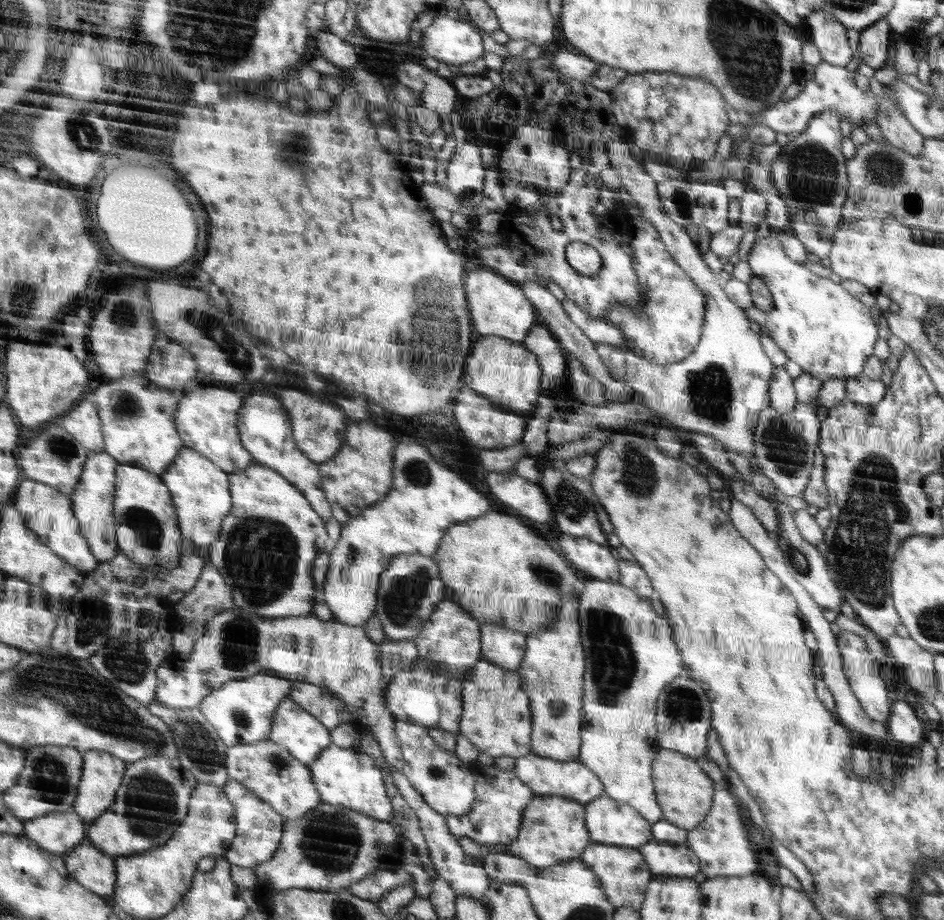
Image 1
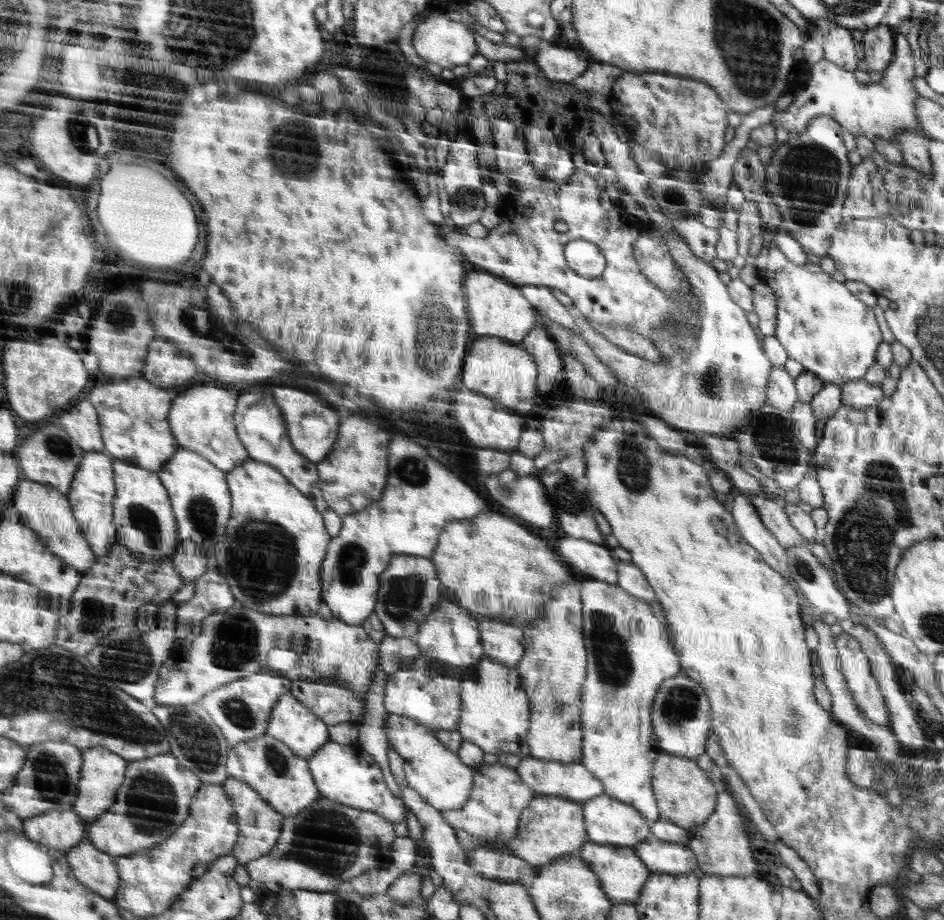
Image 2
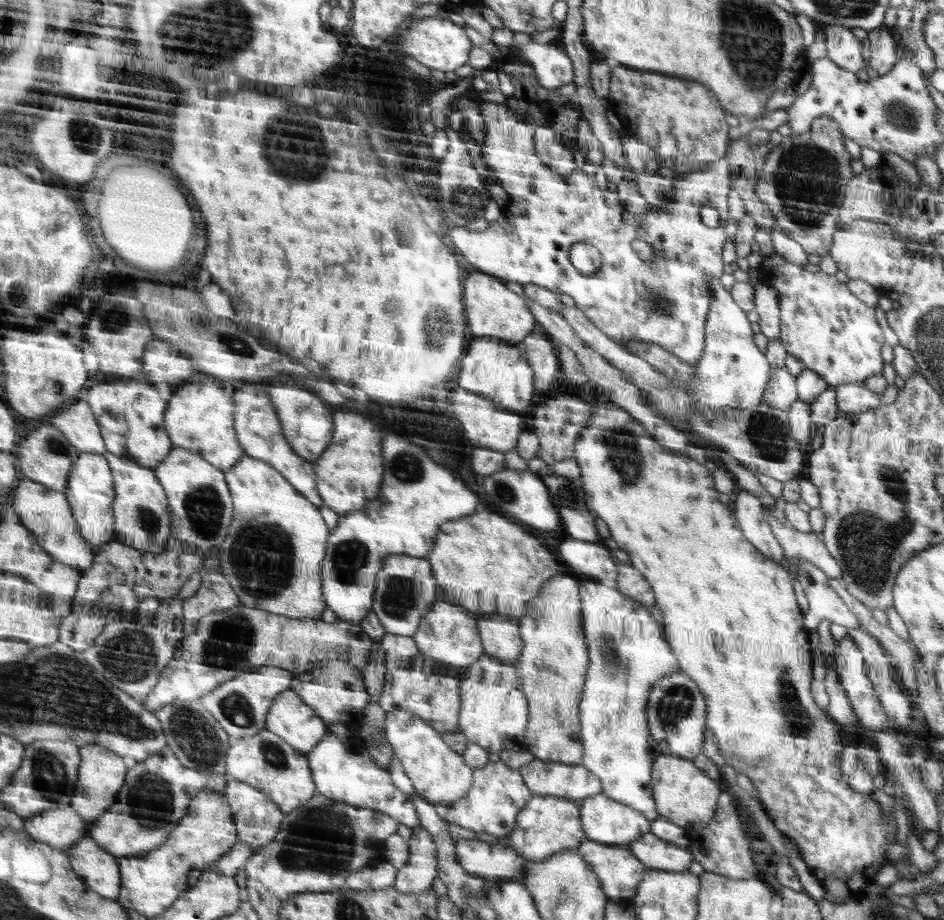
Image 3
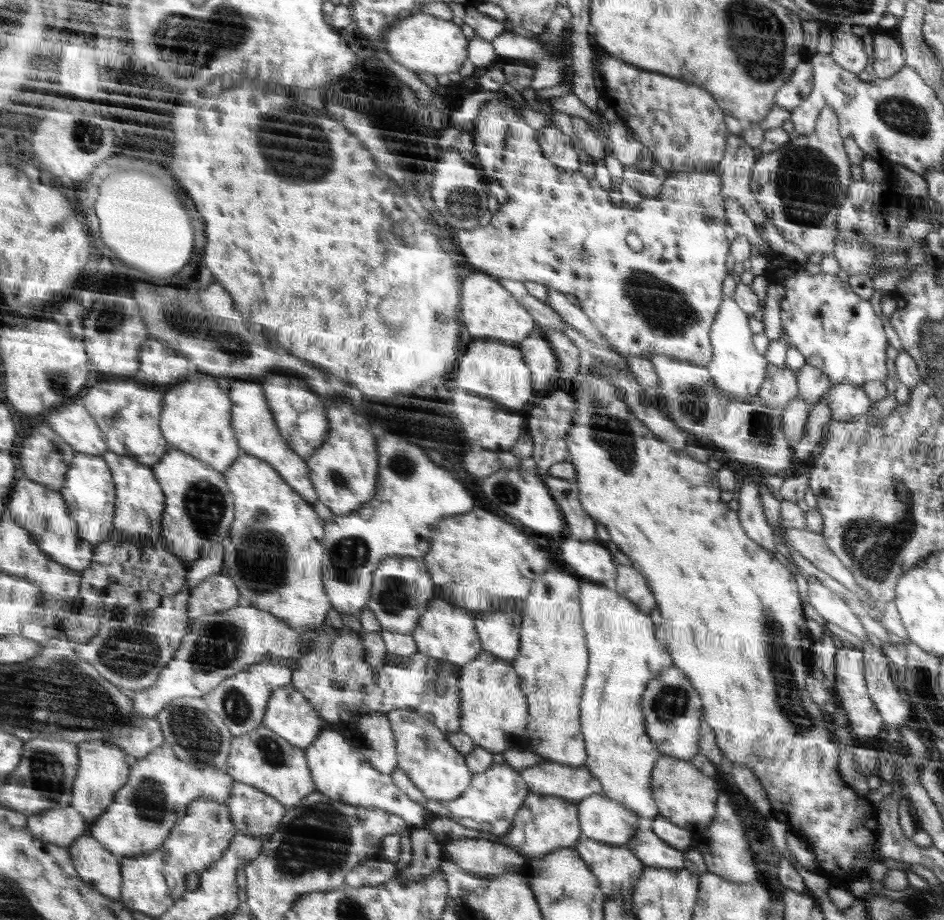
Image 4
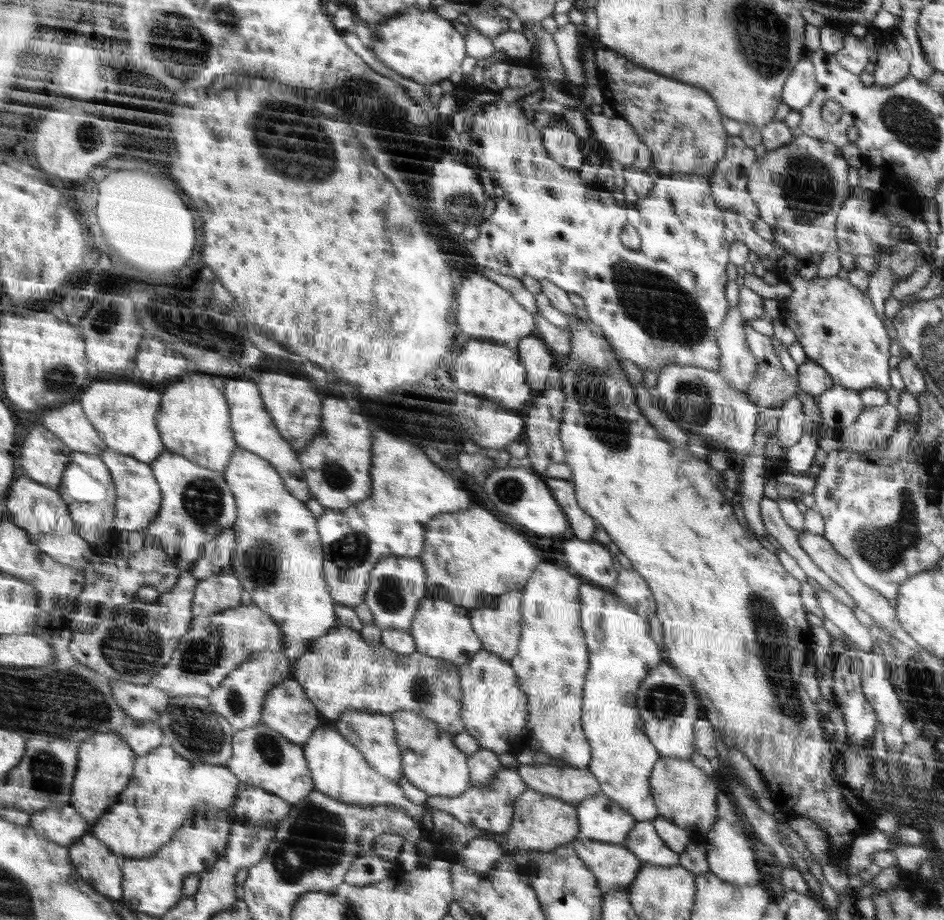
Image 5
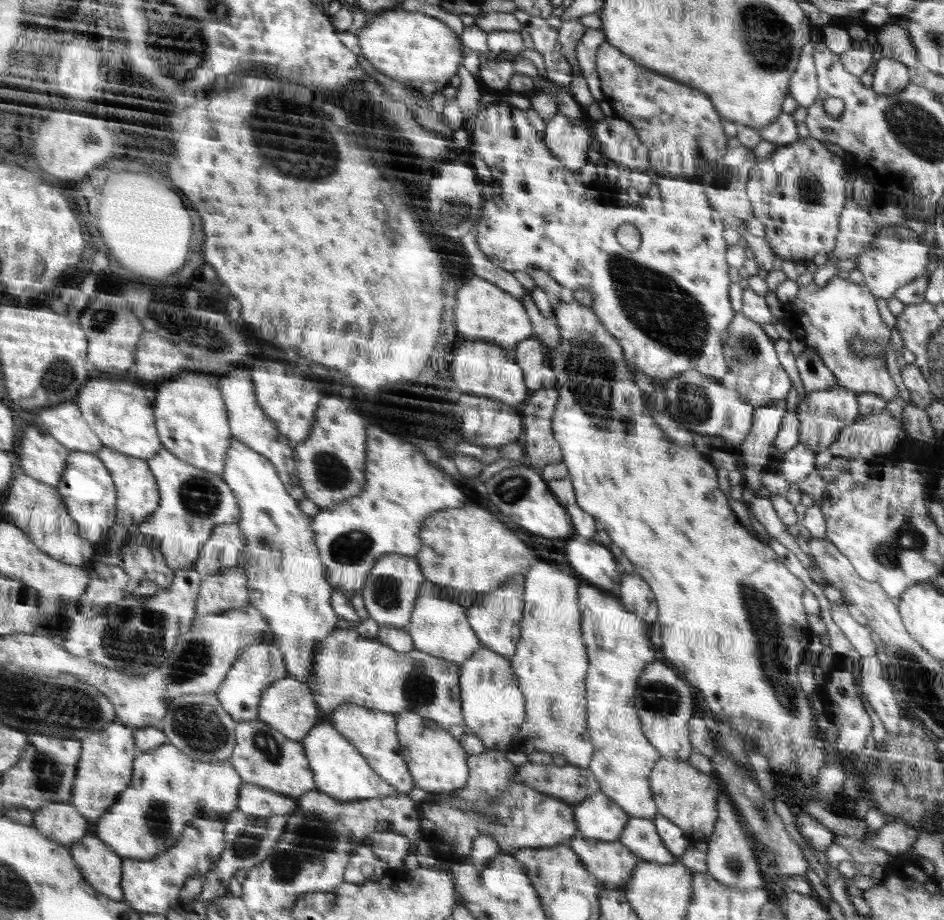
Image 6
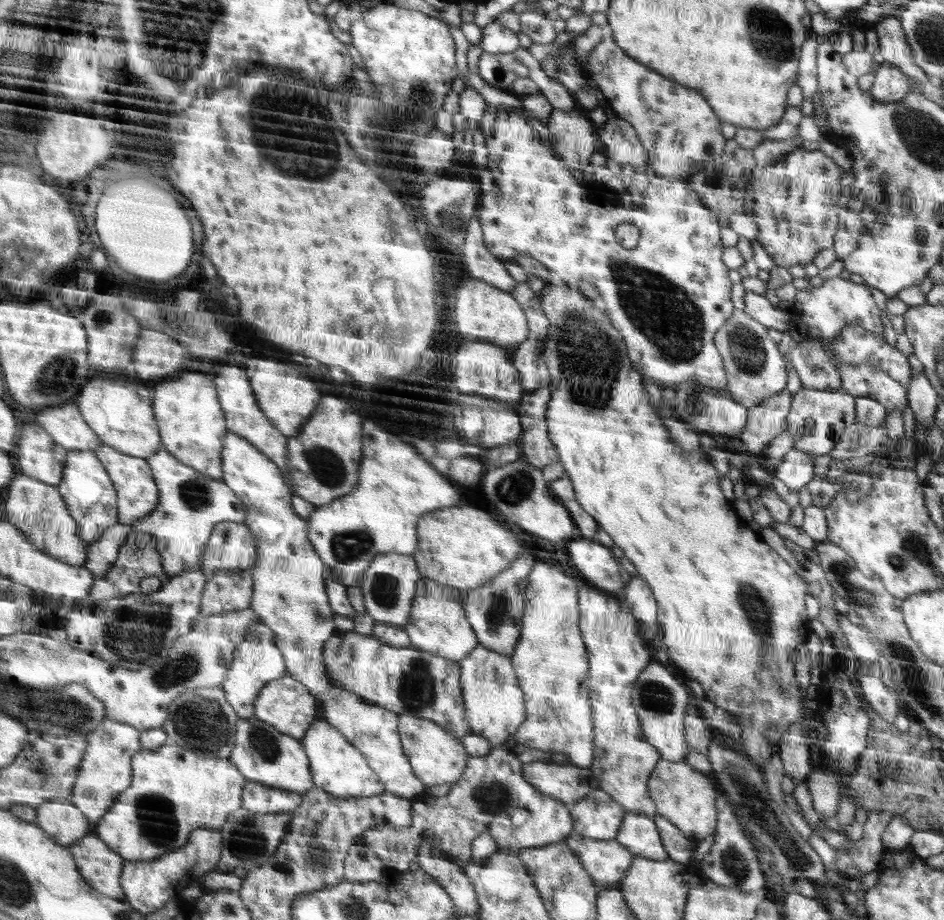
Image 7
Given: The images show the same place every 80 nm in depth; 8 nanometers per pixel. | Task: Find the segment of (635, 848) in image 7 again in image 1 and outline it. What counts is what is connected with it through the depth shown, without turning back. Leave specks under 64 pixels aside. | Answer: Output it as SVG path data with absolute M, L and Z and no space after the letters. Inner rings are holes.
M652 840L638 849L655 876L693 878L702 870L699 857L685 843Z

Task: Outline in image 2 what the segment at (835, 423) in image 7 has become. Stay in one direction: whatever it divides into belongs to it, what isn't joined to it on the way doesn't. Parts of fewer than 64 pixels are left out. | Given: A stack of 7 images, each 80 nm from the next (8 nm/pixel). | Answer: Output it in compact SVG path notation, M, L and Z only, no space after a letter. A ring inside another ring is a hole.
M864 378L844 383L841 389L842 405L855 409L875 407L886 397L880 385L869 383Z

